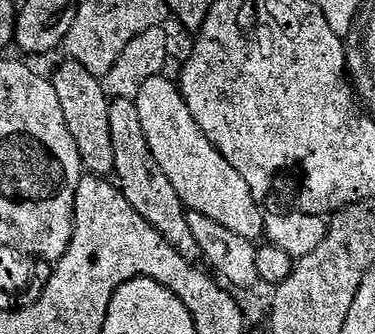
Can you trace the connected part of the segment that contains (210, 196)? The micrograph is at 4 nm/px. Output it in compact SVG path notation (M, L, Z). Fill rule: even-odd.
M148 76L143 79L140 91L134 94L138 108L138 116L142 119L142 132L146 136L146 144L157 152L163 150L196 150L196 214L210 216L210 220L218 220L218 224L230 228L230 232L238 232L238 236L260 240L264 238L266 210L261 199L242 180L238 168L214 148L214 144L201 135L198 120L194 120L194 112L186 104L184 94L175 81L165 76Z

